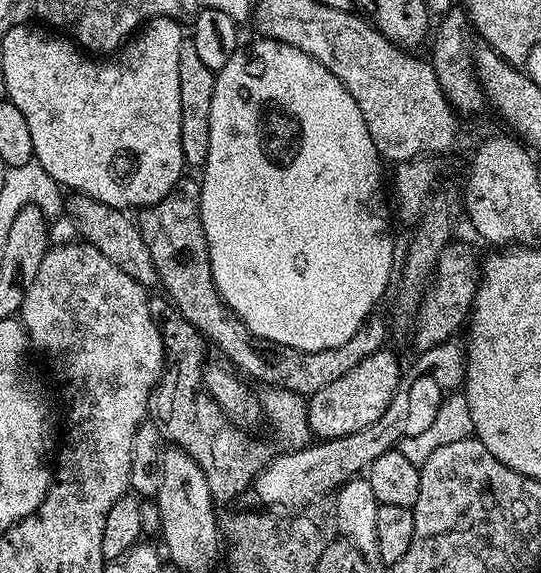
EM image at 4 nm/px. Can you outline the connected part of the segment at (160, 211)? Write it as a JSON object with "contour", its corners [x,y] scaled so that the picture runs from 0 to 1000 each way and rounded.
{"contour":[[[336,316],[325,335],[294,349],[294,356],[266,361],[259,373],[261,382],[255,379],[250,389],[277,436],[296,497],[305,497],[314,524],[327,532],[325,546],[346,557],[392,606],[403,604],[416,616],[416,628],[455,661],[470,660],[475,667],[492,667],[488,672],[497,677],[575,691],[619,670],[627,656],[641,656],[656,635],[678,628],[678,621],[713,602],[710,558],[684,551],[675,557],[664,579],[656,579],[656,586],[649,586],[649,593],[627,607],[604,607],[580,618],[540,611],[534,604],[492,607],[482,592],[464,583],[449,558],[442,558],[442,551],[434,551],[431,539],[409,522],[394,494],[386,435],[372,382],[370,316]]]}

